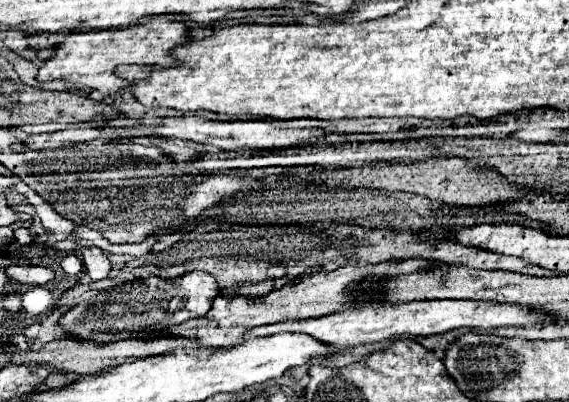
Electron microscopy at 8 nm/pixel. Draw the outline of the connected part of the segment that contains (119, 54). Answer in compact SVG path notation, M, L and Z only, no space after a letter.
M155 16L153 20L139 22L121 30L91 30L75 32L67 36L59 46L57 54L49 58L37 74L37 80L69 80L81 88L95 88L101 92L117 92L129 88L131 82L115 74L119 64L159 64L159 66L177 66L179 60L171 56L173 48L189 40L187 28L183 22L167 20L165 16Z

